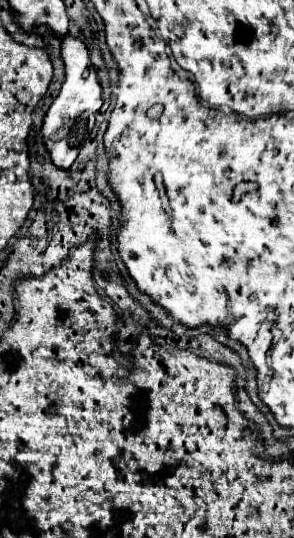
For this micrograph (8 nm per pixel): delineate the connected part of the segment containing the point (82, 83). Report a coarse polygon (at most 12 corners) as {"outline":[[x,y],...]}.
{"outline":[[67,34],[67,78],[43,118],[51,162],[69,170],[95,126],[101,86],[83,34]]}

